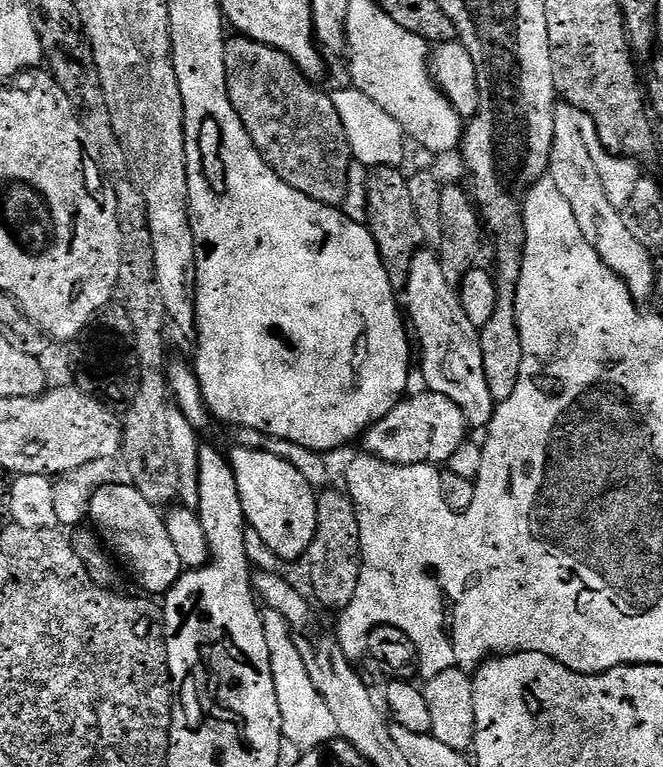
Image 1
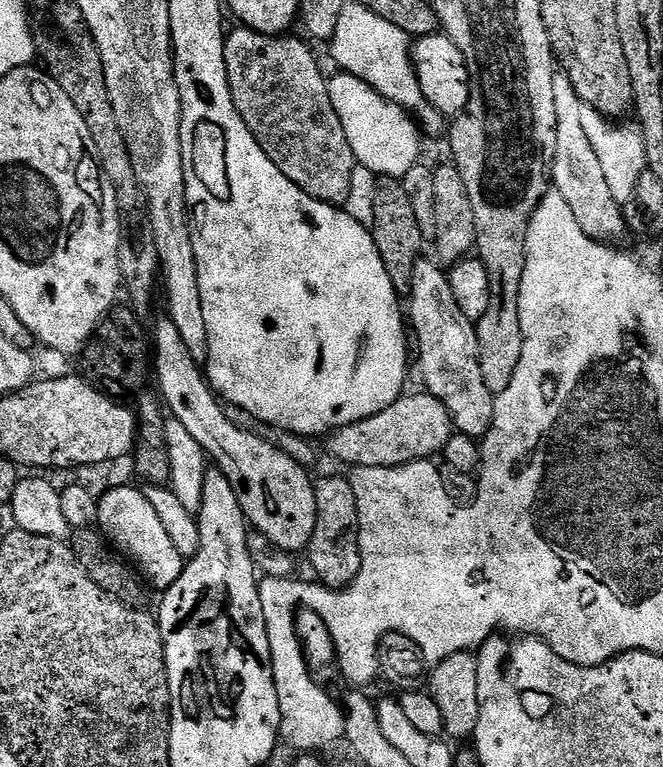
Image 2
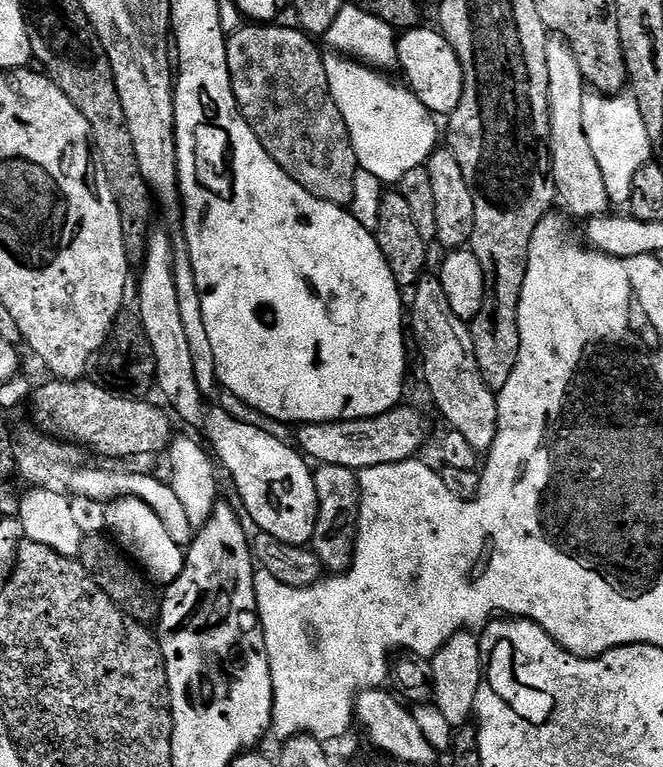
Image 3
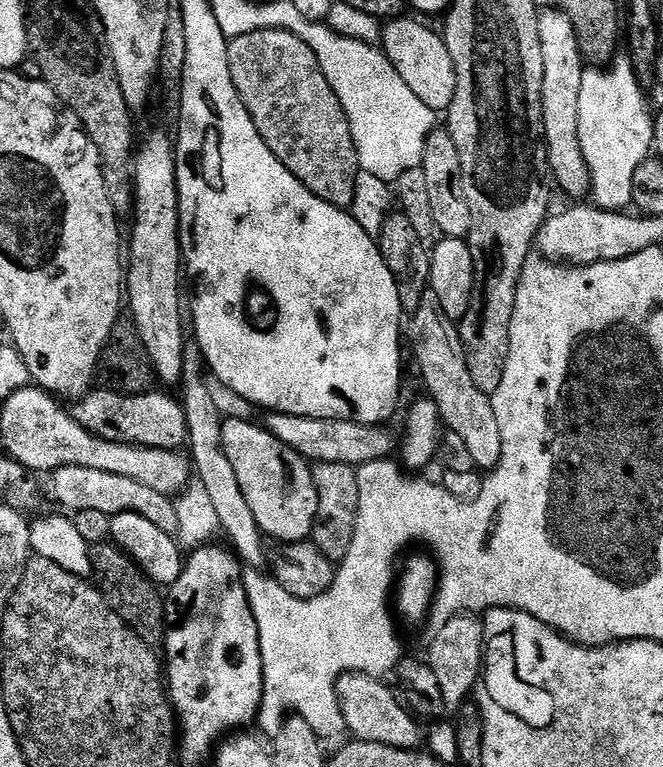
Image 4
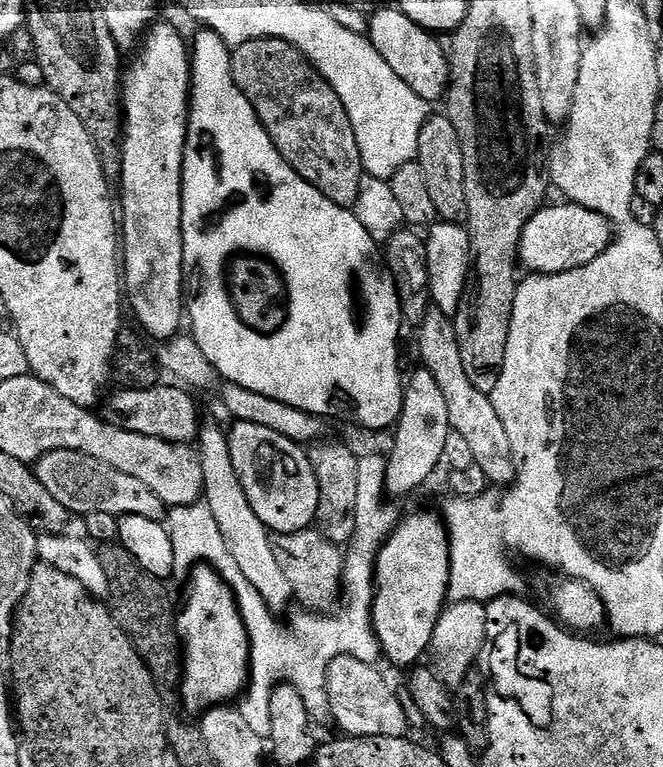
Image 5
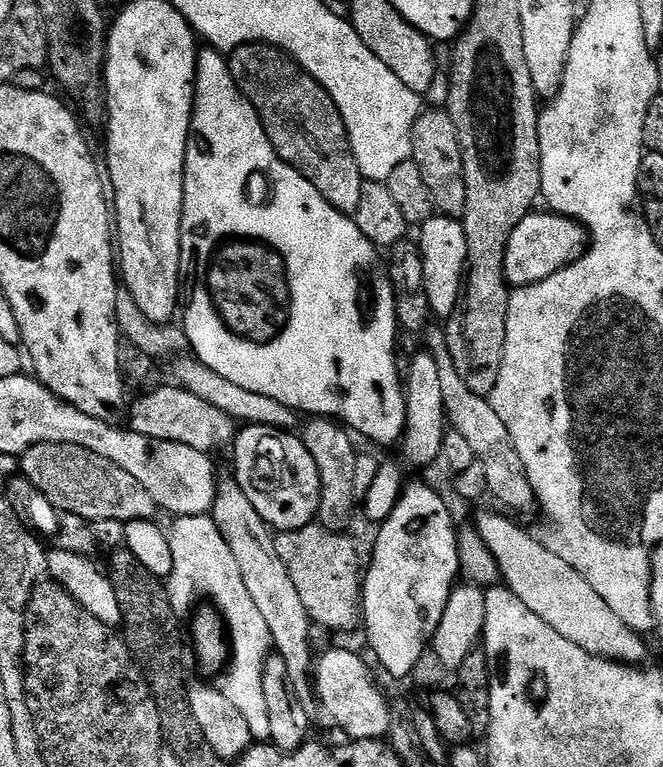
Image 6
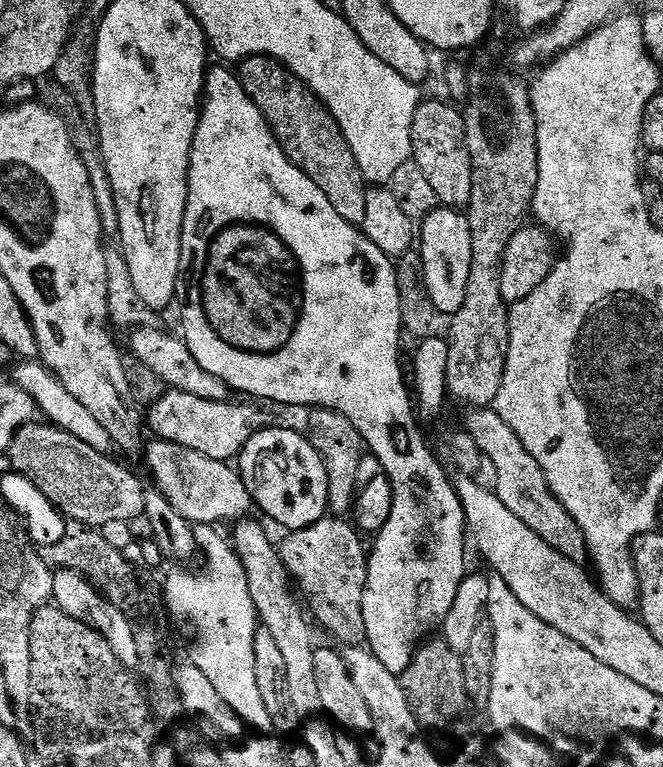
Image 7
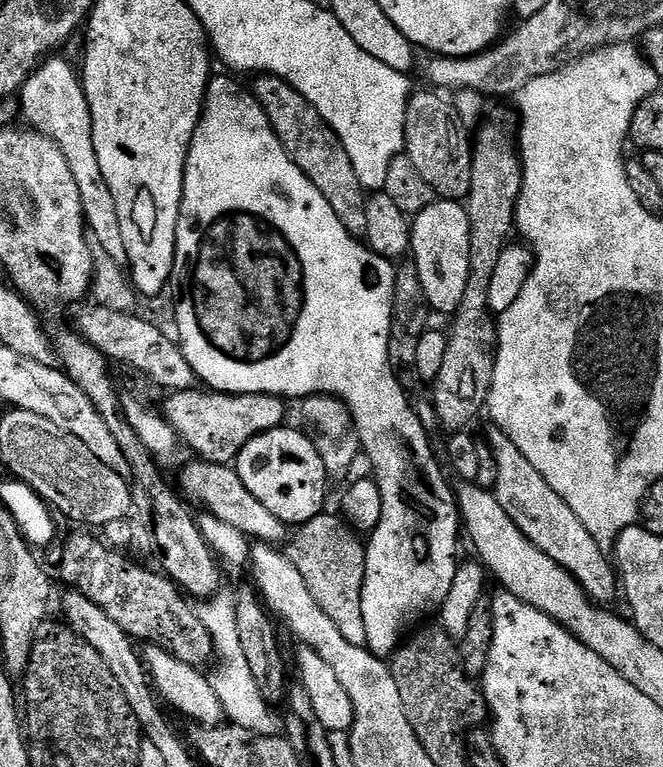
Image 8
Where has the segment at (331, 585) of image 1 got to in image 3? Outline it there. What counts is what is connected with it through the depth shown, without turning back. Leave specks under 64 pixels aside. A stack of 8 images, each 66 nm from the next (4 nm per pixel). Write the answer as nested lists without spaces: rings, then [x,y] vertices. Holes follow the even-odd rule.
[[[329,464],[319,465],[312,477],[320,505],[310,547],[319,558],[321,569],[332,574],[346,572],[352,565],[352,555],[356,549],[356,524],[360,520],[360,477],[346,466]]]

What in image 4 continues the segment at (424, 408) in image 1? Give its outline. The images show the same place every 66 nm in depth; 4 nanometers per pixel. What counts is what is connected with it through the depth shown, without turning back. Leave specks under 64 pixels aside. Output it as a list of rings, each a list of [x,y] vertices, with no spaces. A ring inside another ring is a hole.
[[[270,412],[263,417],[263,427],[268,429],[270,435],[278,438],[290,450],[294,450],[303,460],[325,464],[326,462],[338,462],[339,464],[350,464],[359,466],[369,464],[375,460],[386,460],[393,455],[392,451],[397,451],[398,440],[392,437],[392,432],[388,426],[378,424],[359,424],[353,420],[335,420],[334,418],[306,418],[298,414],[282,414],[281,412]]]

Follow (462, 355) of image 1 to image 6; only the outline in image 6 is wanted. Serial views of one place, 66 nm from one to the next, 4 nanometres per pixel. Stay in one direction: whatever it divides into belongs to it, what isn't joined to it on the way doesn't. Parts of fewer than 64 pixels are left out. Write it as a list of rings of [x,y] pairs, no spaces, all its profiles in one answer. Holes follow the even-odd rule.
[[[432,326],[427,329],[427,334],[426,348],[438,362],[438,375],[442,382],[442,402],[451,431],[462,434],[462,438],[470,442],[477,464],[480,464],[486,472],[491,498],[493,496],[494,499],[501,500],[506,507],[517,508],[520,512],[526,511],[527,508],[535,509],[537,503],[530,486],[530,478],[522,466],[522,458],[518,458],[518,450],[510,438],[510,430],[506,430],[506,422],[502,422],[502,418],[494,414],[491,403],[485,397],[474,394],[474,390],[470,390],[466,382],[462,382],[458,370],[454,370],[454,358],[450,358],[445,329]]]

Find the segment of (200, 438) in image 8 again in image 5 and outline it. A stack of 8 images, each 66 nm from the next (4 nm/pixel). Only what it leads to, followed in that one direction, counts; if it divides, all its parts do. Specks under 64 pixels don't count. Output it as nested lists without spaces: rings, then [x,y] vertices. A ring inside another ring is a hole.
[[[183,387],[129,388],[120,390],[112,400],[111,423],[134,434],[162,438],[166,442],[191,445],[199,437],[202,415],[196,409],[197,397]]]

